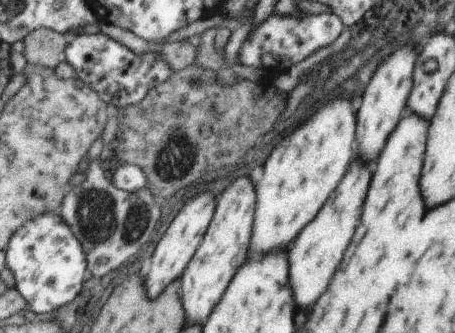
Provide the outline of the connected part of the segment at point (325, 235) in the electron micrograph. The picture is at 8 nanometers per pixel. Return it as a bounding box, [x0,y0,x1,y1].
[288,160,370,308]

